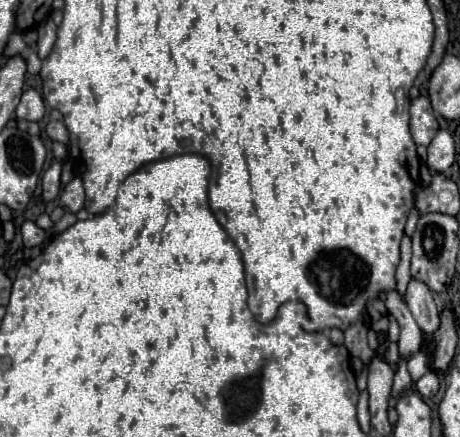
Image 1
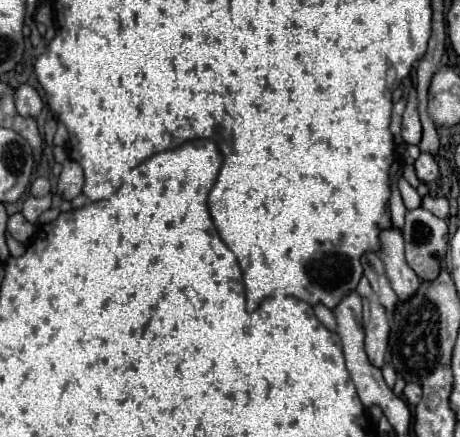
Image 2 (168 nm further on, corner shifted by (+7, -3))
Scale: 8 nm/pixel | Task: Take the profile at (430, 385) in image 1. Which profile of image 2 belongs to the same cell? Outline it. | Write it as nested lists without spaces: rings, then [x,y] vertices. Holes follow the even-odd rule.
[[[408,383],[408,385],[404,387],[404,397],[406,397],[406,401],[408,401],[410,405],[416,405],[416,403],[420,401],[420,397],[422,397],[420,385],[416,385],[416,383]]]

